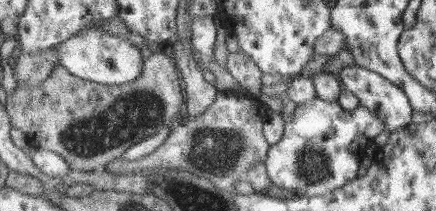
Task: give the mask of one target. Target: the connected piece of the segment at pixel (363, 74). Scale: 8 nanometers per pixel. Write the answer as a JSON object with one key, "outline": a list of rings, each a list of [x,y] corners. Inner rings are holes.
{"outline":[[[353,64],[351,67],[342,69],[338,76],[343,86],[358,97],[359,104],[363,104],[365,108],[375,112],[385,122],[389,133],[399,130],[399,128],[408,125],[413,120],[415,108],[411,106],[411,100],[409,100],[407,93],[403,92],[399,85],[393,84],[393,82],[387,80],[387,77],[379,74],[379,72]]]}

